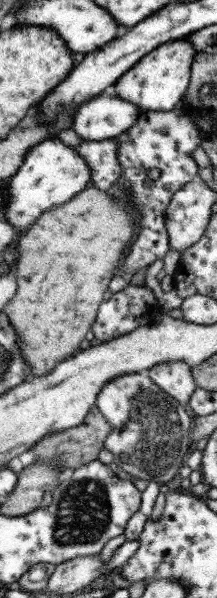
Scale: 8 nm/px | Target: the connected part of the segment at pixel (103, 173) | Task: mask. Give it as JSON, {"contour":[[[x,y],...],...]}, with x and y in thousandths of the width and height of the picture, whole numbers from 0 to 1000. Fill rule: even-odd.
{"contour":[[[539,231],[470,236],[378,234],[350,246],[355,254],[396,268],[419,286],[424,311],[493,319],[567,294],[567,283],[544,269]]]}

